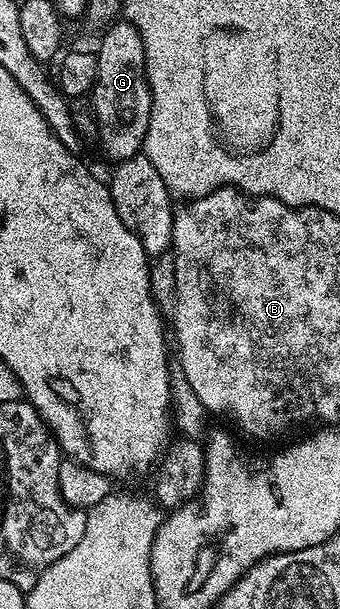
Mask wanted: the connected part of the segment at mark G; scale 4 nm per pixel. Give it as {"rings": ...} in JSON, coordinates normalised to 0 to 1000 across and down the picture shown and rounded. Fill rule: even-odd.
{"rings":[[[371,34],[329,36],[315,48],[315,59],[294,67],[291,80],[276,85],[285,123],[274,174],[285,230],[326,264],[347,264],[418,250],[426,218],[444,197],[444,148],[432,138],[426,74],[409,49]]]}

